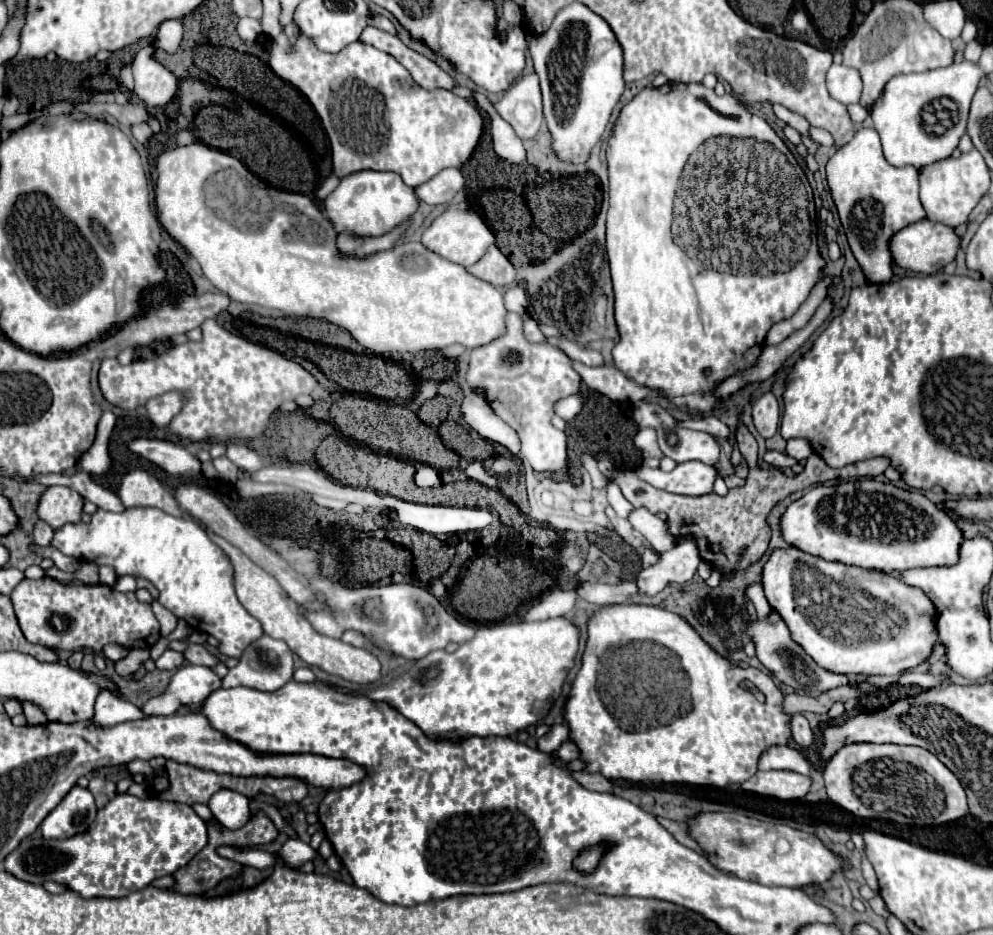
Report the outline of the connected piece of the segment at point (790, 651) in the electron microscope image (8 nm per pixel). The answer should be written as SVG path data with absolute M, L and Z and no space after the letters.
M773 613L767 621L757 621L753 625L749 625L747 629L749 637L755 641L755 649L757 649L757 657L759 661L785 685L791 685L797 691L805 691L807 695L817 695L817 693L825 693L829 689L847 685L849 677L841 675L841 673L833 673L827 671L823 667L819 667L807 653L803 653L803 649L791 639L787 625L783 623L783 619Z

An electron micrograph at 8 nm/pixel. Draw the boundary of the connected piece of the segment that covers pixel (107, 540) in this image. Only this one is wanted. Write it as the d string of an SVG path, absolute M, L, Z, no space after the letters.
M151 507L125 509L123 513L97 509L89 525L65 525L55 531L53 547L63 555L111 565L119 575L145 577L157 587L165 609L183 617L193 629L213 635L219 641L220 653L227 657L241 657L261 637L261 623L235 597L233 569L227 555L207 537L199 523L183 521Z

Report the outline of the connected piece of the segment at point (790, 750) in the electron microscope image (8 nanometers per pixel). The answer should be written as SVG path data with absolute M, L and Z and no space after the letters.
M775 745L771 749L767 749L763 753L763 757L759 759L759 769L781 769L781 771L795 771L801 775L811 777L813 769L807 763L807 759L799 753L799 749L791 747L791 745Z

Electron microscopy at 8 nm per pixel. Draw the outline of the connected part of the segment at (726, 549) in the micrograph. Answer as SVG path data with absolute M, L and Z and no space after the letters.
M741 423L735 431L735 437L737 437L737 443L751 443L751 447L747 447L749 477L743 487L729 489L729 493L725 497L719 497L717 493L707 493L701 497L675 495L669 491L657 489L649 483L643 483L635 471L619 471L613 477L613 481L621 487L625 499L629 503L633 503L635 507L645 505L653 513L665 511L667 525L669 525L669 531L671 531L671 537L675 539L675 543L681 543L685 537L693 537L701 559L705 563L713 565L713 569L717 569L725 581L729 581L737 571L745 571L747 567L751 567L753 563L757 563L763 557L763 553L767 551L769 541L771 541L769 513L785 497L789 497L791 493L795 493L799 489L807 489L809 485L815 485L819 481L831 481L837 477L845 477L845 479L849 479L849 477L877 477L889 467L889 461L885 457L875 457L875 459L847 465L843 469L833 469L817 453L813 453L807 459L805 469L799 475L787 477L779 469L765 469L763 471L757 467L757 441L751 435L751 431L747 429L747 425Z

